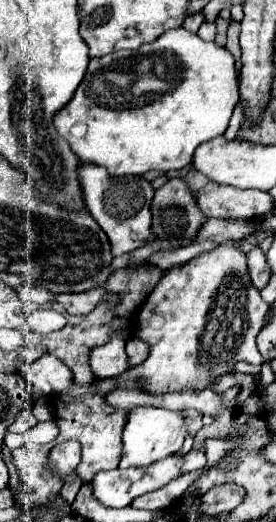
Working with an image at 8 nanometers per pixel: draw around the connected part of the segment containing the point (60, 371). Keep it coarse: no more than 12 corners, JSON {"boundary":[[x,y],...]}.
{"boundary":[[52,354],[18,372],[46,396],[64,392],[72,372]]}

